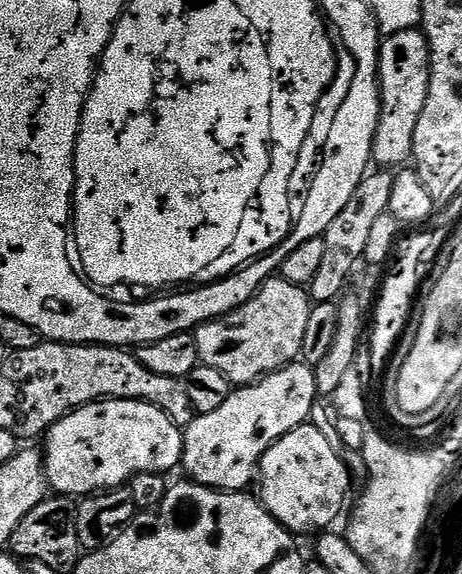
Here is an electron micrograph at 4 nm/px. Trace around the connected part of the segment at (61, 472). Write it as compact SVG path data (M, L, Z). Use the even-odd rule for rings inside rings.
M99 400L95 404L88 404L82 408L76 408L74 412L68 412L63 418L59 418L59 422L55 422L50 426L49 431L44 433L45 448L43 447L43 467L45 469L45 479L48 487L52 489L56 495L66 498L88 498L94 494L104 494L110 490L120 489L122 486L128 485L132 476L137 476L141 472L159 472L169 474L169 471L180 465L181 454L183 452L183 442L185 437L182 429L171 422L171 418L167 418L167 414L163 410L159 410L154 404L148 404L142 400Z

